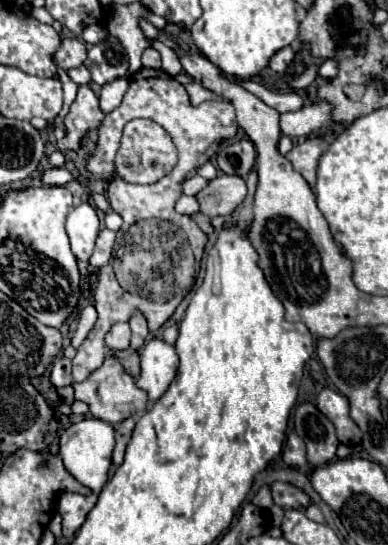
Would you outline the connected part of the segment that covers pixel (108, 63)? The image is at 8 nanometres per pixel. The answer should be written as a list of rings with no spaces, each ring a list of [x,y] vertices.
[[[108,36],[106,40],[90,46],[84,66],[88,66],[92,82],[98,86],[128,76],[128,56],[114,36]]]

